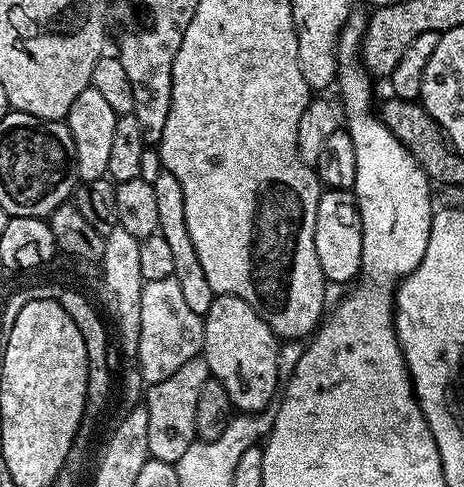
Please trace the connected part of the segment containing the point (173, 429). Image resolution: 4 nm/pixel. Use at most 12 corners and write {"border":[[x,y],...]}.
{"border":[[203,356],[147,386],[151,460],[175,463],[197,440]]}

